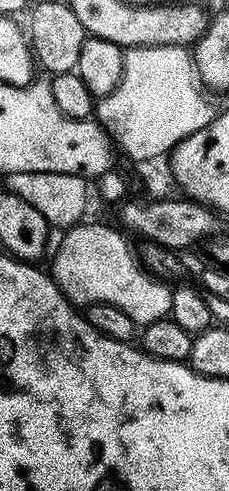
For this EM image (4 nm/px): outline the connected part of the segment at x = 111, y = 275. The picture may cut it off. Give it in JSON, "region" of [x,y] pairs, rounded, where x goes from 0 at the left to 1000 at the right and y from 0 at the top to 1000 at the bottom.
{"region":[[[349,454],[306,464],[266,501],[227,517],[223,562],[275,593],[301,619],[480,621],[546,646],[568,646],[603,666],[725,652],[751,633],[760,591],[716,572],[690,572],[629,540],[603,517],[563,501],[568,485],[541,473],[507,475],[459,458]]]}

